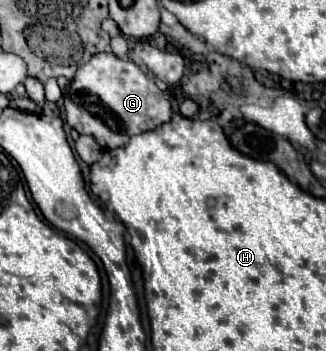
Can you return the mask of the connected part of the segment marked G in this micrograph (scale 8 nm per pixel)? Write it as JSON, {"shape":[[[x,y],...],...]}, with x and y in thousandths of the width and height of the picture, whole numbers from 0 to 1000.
{"shape":[[[347,148],[291,154],[261,188],[242,188],[224,234],[199,256],[199,313],[206,313],[206,353],[230,365],[242,382],[285,387],[316,427],[383,416],[402,387],[475,370],[482,359],[525,342],[525,296],[506,279],[506,268],[482,251],[475,222],[451,211],[433,188],[420,188],[408,171],[359,165]]]}

